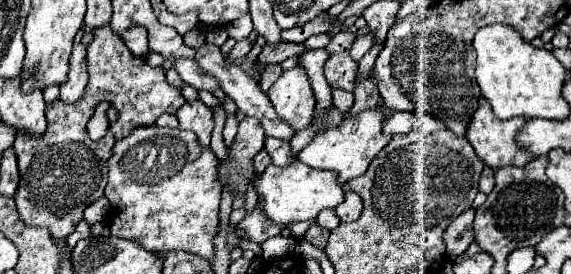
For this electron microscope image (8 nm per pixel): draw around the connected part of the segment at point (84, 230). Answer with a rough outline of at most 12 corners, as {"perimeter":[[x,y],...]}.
{"perimeter":[[80,220],[74,233],[66,238],[70,248],[78,240],[92,236],[92,228],[86,220]]}

